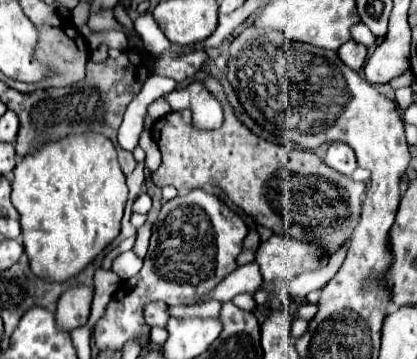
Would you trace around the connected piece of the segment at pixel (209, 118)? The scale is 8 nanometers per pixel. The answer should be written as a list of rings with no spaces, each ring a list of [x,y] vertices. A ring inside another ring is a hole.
[[[199,81],[187,85],[183,89],[171,91],[163,97],[171,105],[173,111],[181,111],[181,109],[189,107],[193,111],[193,119],[195,119],[199,129],[217,129],[217,127],[221,127],[223,109],[221,109],[219,101],[213,99],[213,95],[209,91],[205,91],[205,87]]]

